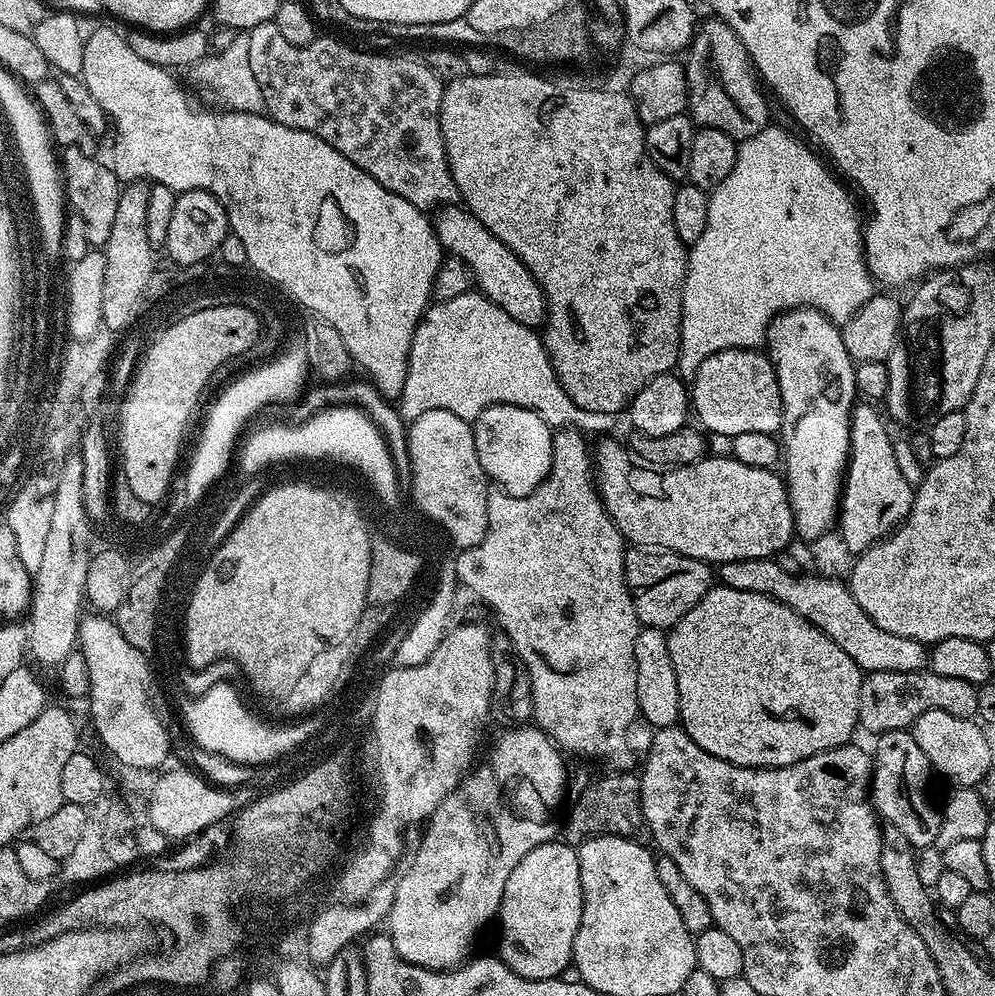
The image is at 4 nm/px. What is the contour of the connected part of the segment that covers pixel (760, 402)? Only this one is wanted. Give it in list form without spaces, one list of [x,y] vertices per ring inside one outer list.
[[[727,348],[721,352],[710,354],[706,358],[706,362],[702,362],[702,366],[696,371],[695,380],[691,381],[690,404],[694,409],[695,419],[697,416],[701,420],[699,423],[709,433],[711,433],[710,431],[717,432],[718,435],[725,436],[725,438],[747,434],[747,432],[776,434],[781,431],[784,423],[782,394],[778,386],[776,371],[772,368],[772,361],[763,351],[751,348]]]

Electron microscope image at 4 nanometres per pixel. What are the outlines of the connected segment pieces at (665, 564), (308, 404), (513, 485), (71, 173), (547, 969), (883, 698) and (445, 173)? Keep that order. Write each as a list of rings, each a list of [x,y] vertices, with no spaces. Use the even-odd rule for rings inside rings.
[[[632,546],[624,553],[624,580],[641,625],[670,630],[714,587],[714,572],[706,560]]]
[[[345,378],[339,382],[320,382],[307,390],[301,391],[299,397],[291,402],[270,404],[266,409],[269,425],[291,426],[306,422],[312,415],[332,408],[336,405],[348,405],[362,411],[377,425],[381,431],[396,466],[401,481],[408,482],[412,478],[412,463],[410,462],[410,446],[408,445],[408,424],[399,407],[389,397],[380,393],[375,384],[367,378],[352,380]]]
[[[492,404],[480,411],[472,424],[472,433],[485,473],[510,495],[528,496],[548,476],[554,429],[534,410],[513,404]]]
[[[68,146],[62,152],[62,181],[66,204],[75,215],[82,218],[86,226],[86,238],[93,249],[103,249],[110,238],[110,229],[114,226],[114,217],[118,211],[118,198],[122,181],[115,171],[100,160],[95,160],[80,146]]]
[[[549,842],[530,850],[514,871],[510,878],[506,878],[504,901],[500,903],[498,925],[500,924],[500,952],[499,959],[504,961],[514,974],[527,980],[555,980],[560,978],[568,964],[572,963],[574,938],[578,934],[578,926],[582,918],[584,899],[580,885],[580,871],[576,852],[566,850],[560,842]]]
[[[931,670],[918,672],[869,672],[860,681],[861,729],[879,734],[899,728],[911,729],[913,722],[926,710],[946,710],[958,718],[973,719],[978,710],[977,685],[962,682],[962,678],[942,678]]]
[[[267,20],[247,29],[250,42],[250,70],[262,90],[264,112],[273,121],[294,130],[313,132],[338,154],[350,158],[358,170],[370,174],[386,190],[406,198],[415,208],[439,210],[460,200],[460,191],[450,174],[442,138],[440,111],[445,81],[425,66],[420,58],[383,56],[380,52],[359,52],[332,36],[317,35],[310,46],[294,46],[278,34],[278,26]]]

